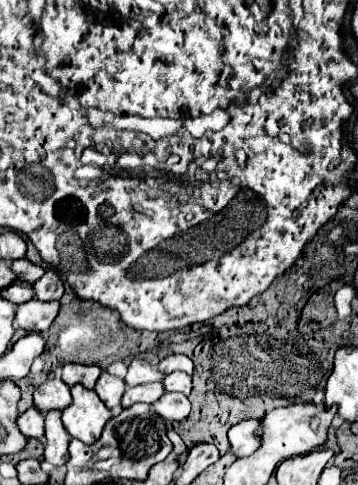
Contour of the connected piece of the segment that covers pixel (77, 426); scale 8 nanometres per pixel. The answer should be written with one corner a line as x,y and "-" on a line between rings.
82,385
72,389
72,405
62,411
62,423
70,437
86,445
96,443
110,417
110,409
98,401
98,395
92,389
82,389

